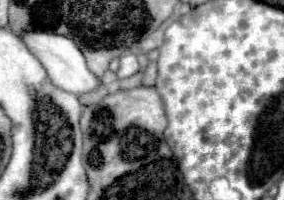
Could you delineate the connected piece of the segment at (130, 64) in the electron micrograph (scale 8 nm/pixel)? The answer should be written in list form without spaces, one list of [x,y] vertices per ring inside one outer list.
[[[124,56],[120,62],[120,70],[118,70],[118,78],[128,78],[134,72],[138,72],[138,62],[136,56]]]

